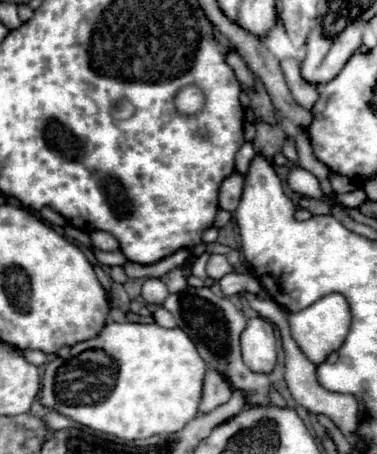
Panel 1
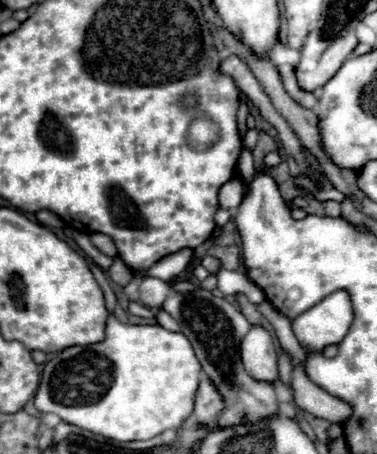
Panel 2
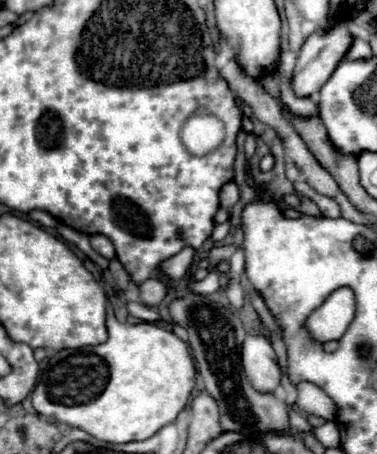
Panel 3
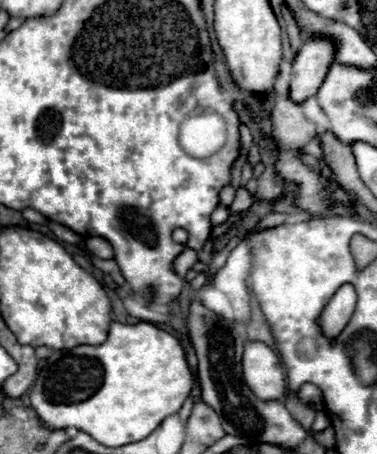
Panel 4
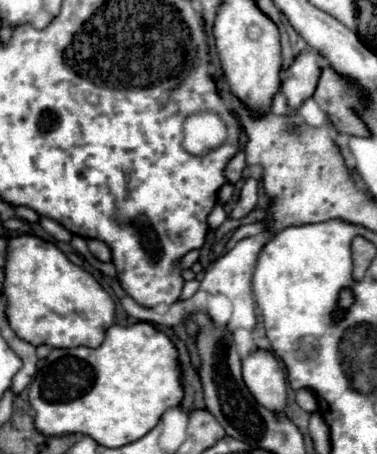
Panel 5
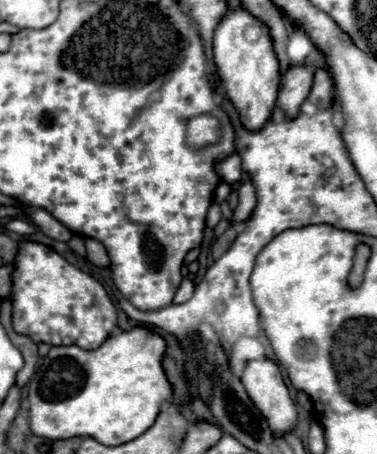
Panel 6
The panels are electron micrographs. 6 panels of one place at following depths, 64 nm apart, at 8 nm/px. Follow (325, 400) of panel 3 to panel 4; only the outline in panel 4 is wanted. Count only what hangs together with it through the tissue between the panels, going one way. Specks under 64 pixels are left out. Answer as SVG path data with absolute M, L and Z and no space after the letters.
M304 384L300 390L298 390L298 400L302 406L310 406L318 412L324 410L324 394L320 392L320 388L316 386L310 386L310 384Z

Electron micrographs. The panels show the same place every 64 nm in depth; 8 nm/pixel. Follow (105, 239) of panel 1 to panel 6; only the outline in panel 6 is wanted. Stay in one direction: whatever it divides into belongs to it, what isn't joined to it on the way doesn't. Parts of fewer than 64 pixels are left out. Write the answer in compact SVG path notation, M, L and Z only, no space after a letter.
M85 238L85 247L92 264L96 264L96 266L108 266L110 264L108 252L106 252L106 248L98 240Z

